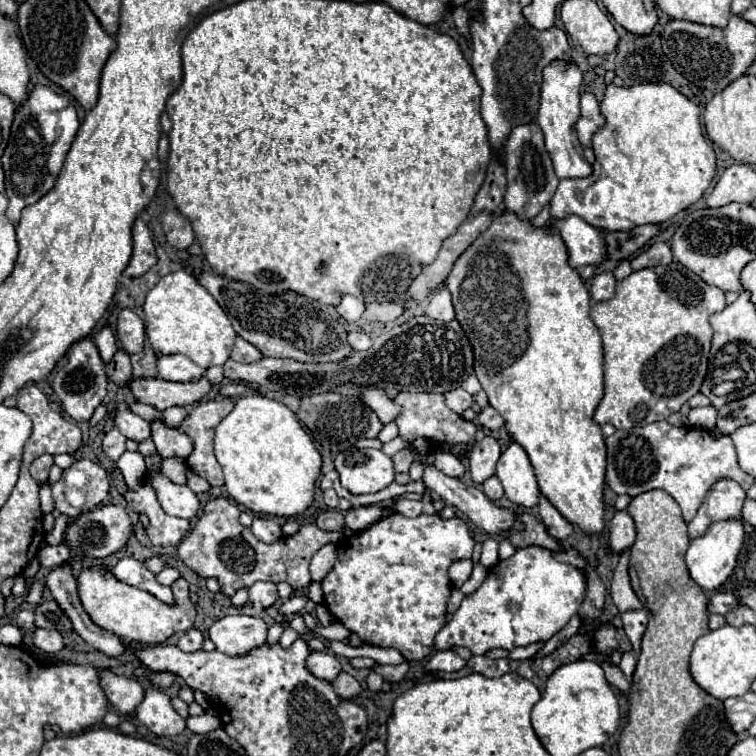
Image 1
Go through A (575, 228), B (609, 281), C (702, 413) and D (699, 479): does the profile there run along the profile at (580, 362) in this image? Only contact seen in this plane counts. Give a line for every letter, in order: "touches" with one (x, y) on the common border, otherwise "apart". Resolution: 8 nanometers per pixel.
A: touches (564, 246)
B: touches (589, 293)
C: apart
D: touches (606, 461)

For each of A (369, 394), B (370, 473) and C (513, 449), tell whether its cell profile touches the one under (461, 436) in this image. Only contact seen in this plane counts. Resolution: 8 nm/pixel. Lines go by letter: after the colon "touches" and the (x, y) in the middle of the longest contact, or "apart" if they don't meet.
A: touches (398, 406)
B: apart
C: apart

